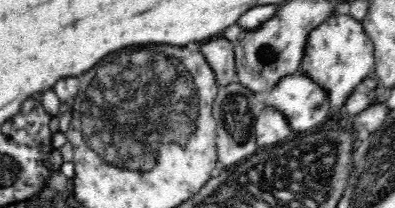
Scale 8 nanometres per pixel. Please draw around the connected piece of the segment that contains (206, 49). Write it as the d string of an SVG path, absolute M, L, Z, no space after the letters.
M218 36L200 47L201 53L213 68L216 82L221 87L237 83L234 45L235 43Z

